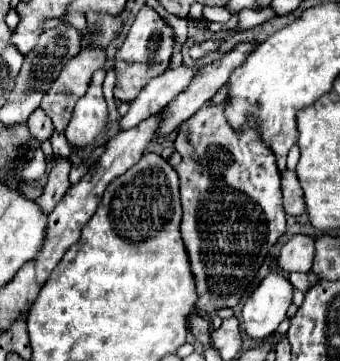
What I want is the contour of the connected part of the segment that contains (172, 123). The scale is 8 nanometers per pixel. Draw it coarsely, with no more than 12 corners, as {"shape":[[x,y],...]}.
{"shape":[[240,42],[202,66],[164,108],[160,134],[194,116],[230,80],[256,42]]}

